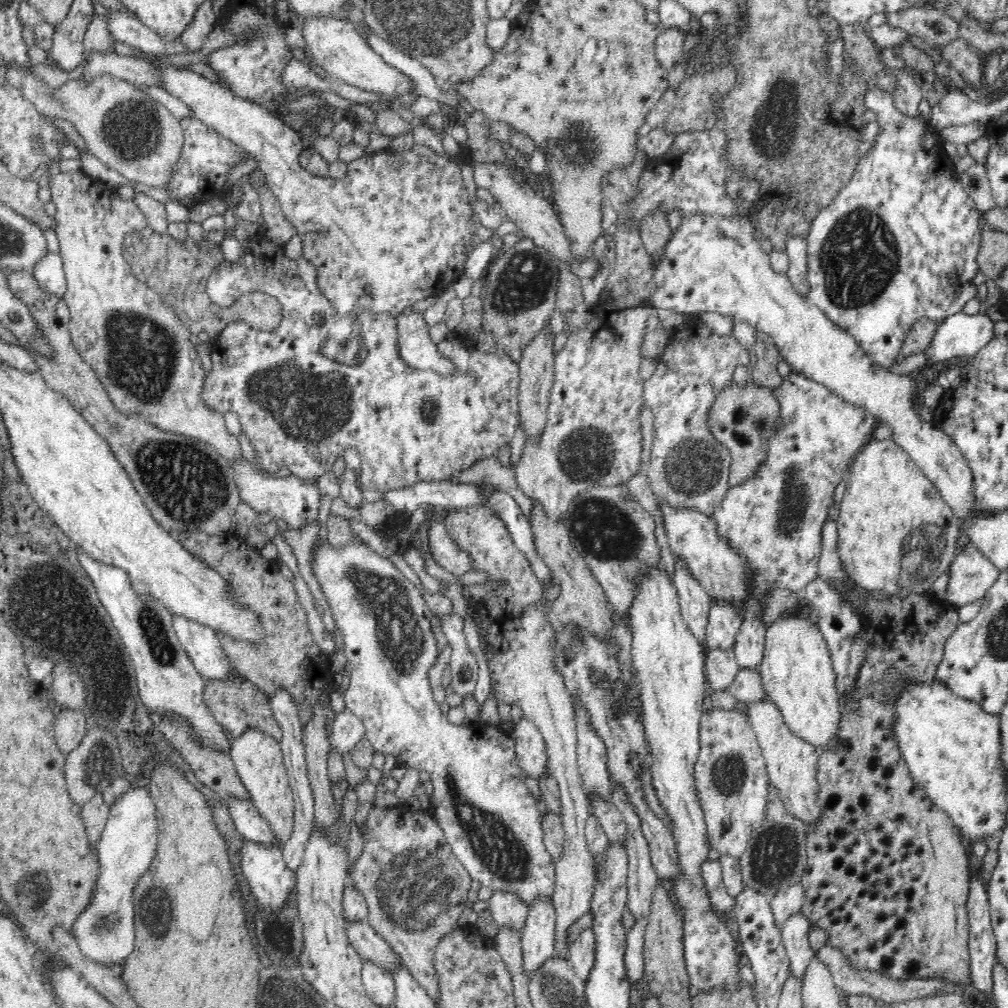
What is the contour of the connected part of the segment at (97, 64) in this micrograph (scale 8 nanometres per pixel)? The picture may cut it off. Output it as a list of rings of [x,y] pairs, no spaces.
[[[90,51],[85,55],[86,68],[81,79],[94,81],[104,74],[112,74],[130,84],[144,87],[161,87],[160,70],[142,58],[120,56],[114,51]]]

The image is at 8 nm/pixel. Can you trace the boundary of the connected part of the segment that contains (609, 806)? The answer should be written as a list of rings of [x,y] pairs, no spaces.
[[[592,796],[590,808],[591,813],[600,822],[601,829],[607,834],[608,840],[624,843],[625,834],[628,832],[626,831],[626,821],[614,803],[599,798],[599,796]]]

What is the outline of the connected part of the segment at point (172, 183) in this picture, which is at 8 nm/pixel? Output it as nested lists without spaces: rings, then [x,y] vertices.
[[[180,120],[181,125],[183,128],[183,139],[184,144],[180,153],[180,158],[173,164],[172,170],[171,170],[171,177],[169,180],[169,183],[165,186],[165,189],[170,193],[170,196],[172,198],[177,198],[177,200],[182,200],[182,198],[186,198],[186,196],[193,196],[193,203],[194,205],[196,203],[203,203],[207,200],[210,200],[211,198],[223,198],[223,200],[226,200],[226,202],[229,202],[229,195],[232,192],[233,186],[230,186],[231,189],[228,189],[228,186],[226,185],[226,182],[228,182],[228,174],[230,174],[230,170],[234,168],[240,162],[240,158],[242,158],[241,148],[234,144],[231,140],[225,139],[221,134],[218,134],[214,129],[209,127],[208,125],[205,125],[201,121],[198,120]]]

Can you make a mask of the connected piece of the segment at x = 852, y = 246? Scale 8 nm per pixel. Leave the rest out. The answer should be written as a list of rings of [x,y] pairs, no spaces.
[[[870,87],[865,92],[864,104],[865,108],[876,112],[880,132],[873,142],[872,148],[857,162],[857,167],[851,176],[850,182],[842,188],[838,196],[833,198],[833,201],[826,208],[823,208],[811,222],[811,227],[806,238],[807,280],[808,285],[810,285],[810,292],[806,296],[808,301],[813,303],[817,308],[820,308],[836,327],[842,328],[846,333],[850,334],[866,354],[870,355],[870,359],[874,359],[875,363],[888,369],[901,358],[900,353],[906,336],[908,336],[910,328],[912,328],[918,319],[926,318],[934,322],[941,322],[948,316],[960,313],[969,300],[978,298],[978,288],[973,280],[979,272],[976,256],[978,256],[981,244],[980,234],[982,234],[983,223],[980,218],[981,214],[975,207],[975,202],[962,188],[959,175],[955,173],[952,151],[942,142],[937,129],[922,123],[917,115],[913,117],[903,115],[896,108],[893,95],[886,93],[882,89]]]

